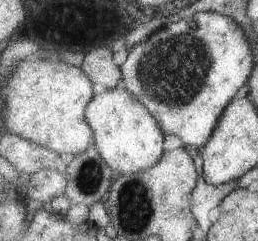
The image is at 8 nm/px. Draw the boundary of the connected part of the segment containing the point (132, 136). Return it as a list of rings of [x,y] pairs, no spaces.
[[[126,87],[96,94],[87,108],[87,120],[95,133],[95,146],[118,174],[134,174],[155,167],[165,155],[165,131],[157,117]]]

